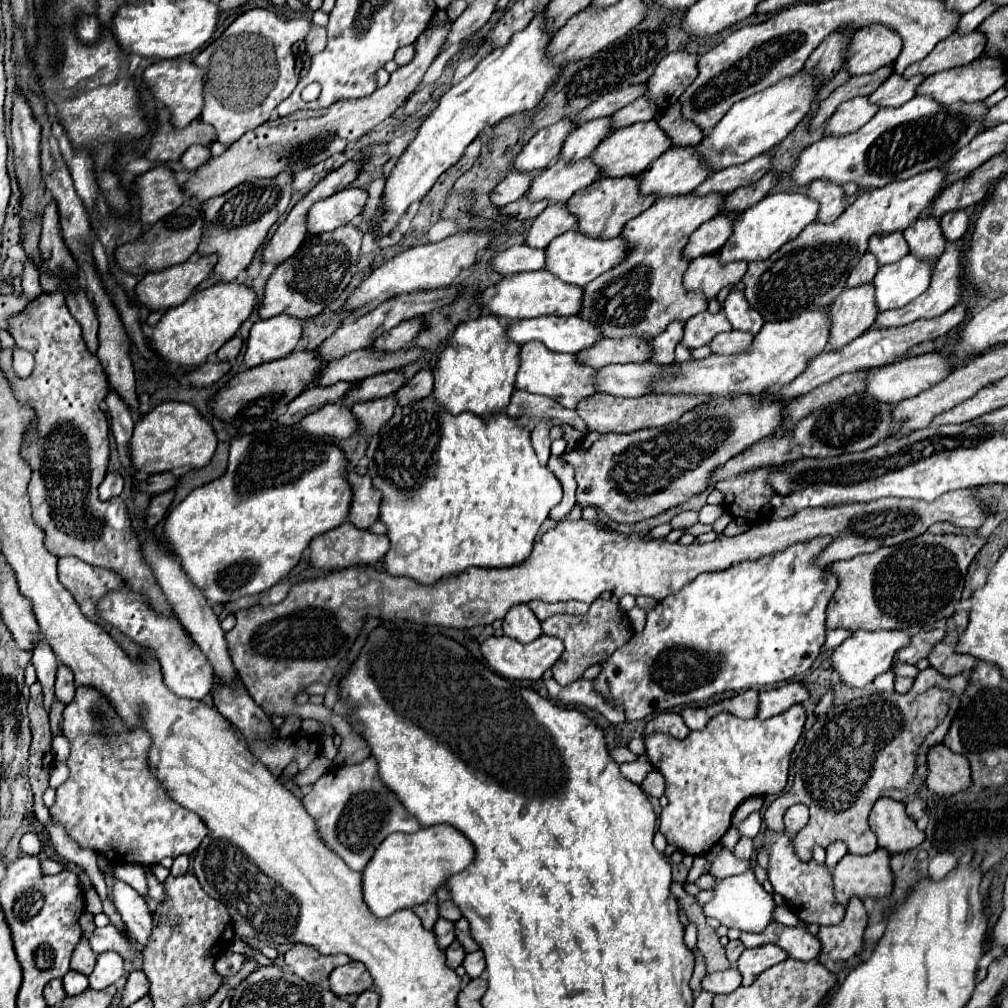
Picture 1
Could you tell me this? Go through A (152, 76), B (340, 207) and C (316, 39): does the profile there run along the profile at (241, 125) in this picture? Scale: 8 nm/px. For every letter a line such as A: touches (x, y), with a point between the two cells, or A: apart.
A: touches (202, 86)
B: apart
C: touches (308, 32)

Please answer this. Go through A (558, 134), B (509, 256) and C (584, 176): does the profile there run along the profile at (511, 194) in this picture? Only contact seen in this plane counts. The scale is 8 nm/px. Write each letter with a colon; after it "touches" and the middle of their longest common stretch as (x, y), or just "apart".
A: touches (521, 172)
B: apart
C: touches (527, 185)

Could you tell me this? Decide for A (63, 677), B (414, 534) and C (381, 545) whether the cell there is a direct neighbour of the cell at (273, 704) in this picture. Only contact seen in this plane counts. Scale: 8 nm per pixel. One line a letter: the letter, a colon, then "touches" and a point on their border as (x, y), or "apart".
A: apart
B: touches (462, 572)
C: touches (349, 567)

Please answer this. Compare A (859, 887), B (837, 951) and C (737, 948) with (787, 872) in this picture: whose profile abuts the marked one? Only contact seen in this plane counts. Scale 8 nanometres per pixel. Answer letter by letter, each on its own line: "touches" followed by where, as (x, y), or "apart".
A: touches (834, 894)
B: touches (837, 923)
C: apart

